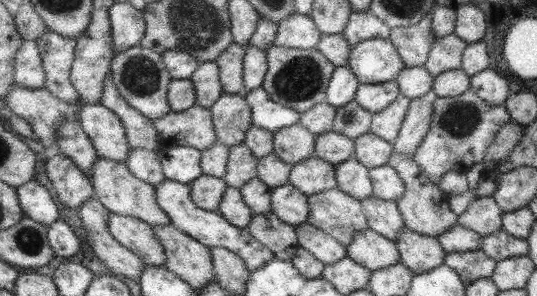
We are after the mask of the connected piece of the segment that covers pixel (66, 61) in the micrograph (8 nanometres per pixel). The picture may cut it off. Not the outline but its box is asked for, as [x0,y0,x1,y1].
[38,30,79,103]

